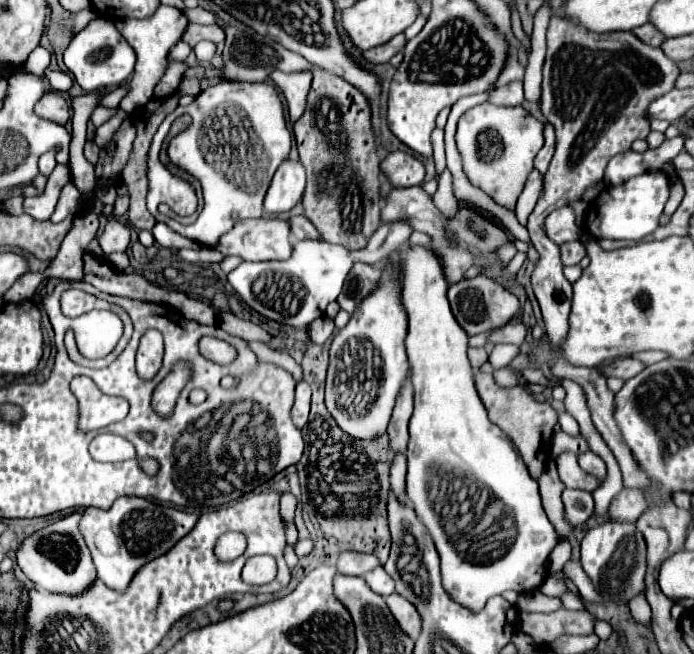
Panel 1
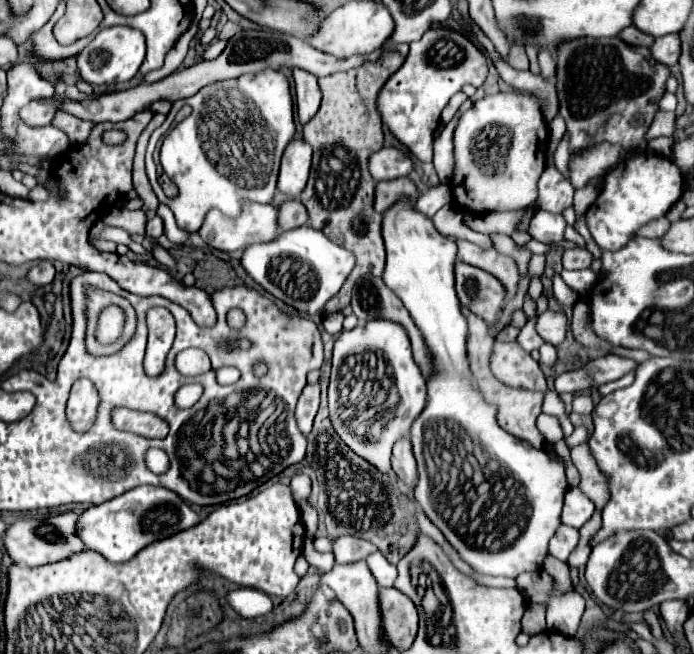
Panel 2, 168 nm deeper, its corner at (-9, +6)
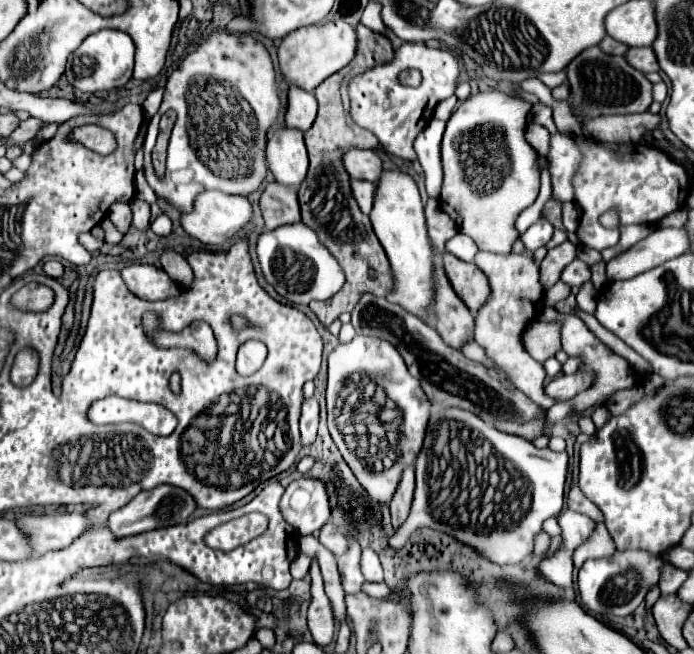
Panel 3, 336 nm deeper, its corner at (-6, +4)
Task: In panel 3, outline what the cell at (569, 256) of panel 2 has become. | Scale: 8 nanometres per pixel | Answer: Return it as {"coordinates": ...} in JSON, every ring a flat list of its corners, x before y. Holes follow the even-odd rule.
{"coordinates":[[575,259,573,263,569,263,563,269,563,273,561,273,561,281,567,283,567,285,571,285,571,287,581,287,585,281,589,281,589,277,591,277,589,265,583,263,583,261,579,261,579,259]]}

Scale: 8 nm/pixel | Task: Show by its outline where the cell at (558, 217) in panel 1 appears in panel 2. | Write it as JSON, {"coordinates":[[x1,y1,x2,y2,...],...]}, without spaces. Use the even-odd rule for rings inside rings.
{"coordinates":[[540,209,536,217,532,217,528,233,534,239,550,245,550,243,564,241,564,229,566,229,566,219,562,213,550,213]]}

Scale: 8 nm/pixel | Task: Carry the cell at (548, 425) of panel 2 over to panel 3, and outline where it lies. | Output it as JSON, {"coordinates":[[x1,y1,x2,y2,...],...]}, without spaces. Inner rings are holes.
{"coordinates":[[545,307,543,313,541,313,541,319,545,321,551,321,551,319,561,319,563,327,561,327,561,343,563,343,563,351,569,355,569,357,577,357,581,363,579,363,579,371,595,371,595,383,591,383,591,387,587,391,583,391,583,395,575,395,575,399,567,399,567,401,561,401,561,403,555,403,553,407,547,409,547,421,549,423,559,423,563,421,569,413,585,413,593,407,601,407,609,401,609,397,621,389,631,389,639,383,639,371,633,369,629,365,627,359,623,359,621,355,617,355,615,351,611,351,607,345,603,347,603,343,587,329,587,325,583,323,581,317,577,315,563,315,559,311,555,311,553,307]]}

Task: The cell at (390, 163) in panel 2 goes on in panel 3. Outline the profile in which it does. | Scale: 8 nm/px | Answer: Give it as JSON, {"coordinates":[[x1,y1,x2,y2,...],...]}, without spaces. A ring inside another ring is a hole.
{"coordinates":[[351,149,347,155,343,155,343,167,347,167,347,173,353,179,377,181,381,175,381,159,375,151]]}

